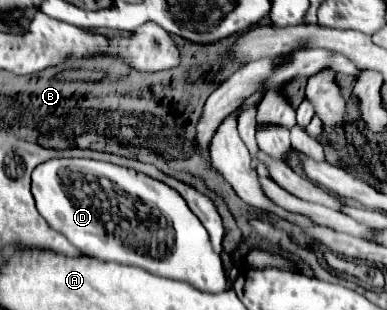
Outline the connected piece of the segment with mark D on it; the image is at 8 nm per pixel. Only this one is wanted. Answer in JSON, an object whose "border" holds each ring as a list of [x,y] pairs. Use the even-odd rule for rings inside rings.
{"border":[[[53,158],[33,170],[33,196],[49,226],[87,256],[139,266],[161,278],[193,284],[193,288],[209,294],[225,292],[229,284],[205,226],[189,210],[183,196],[161,180],[109,162]]]}

